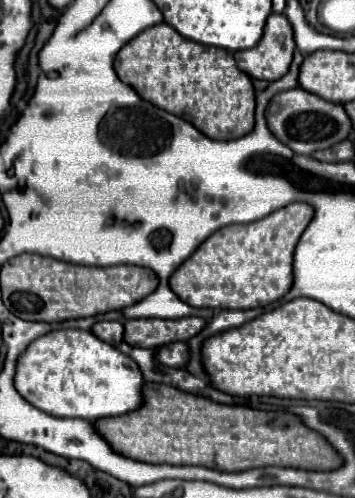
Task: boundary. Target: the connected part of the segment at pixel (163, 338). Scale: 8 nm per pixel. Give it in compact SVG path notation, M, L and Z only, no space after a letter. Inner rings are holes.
M182 317L182 319L128 319L124 321L124 341L136 347L158 349L174 341L188 341L206 321L202 317Z

